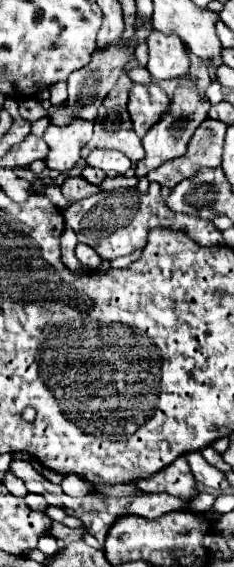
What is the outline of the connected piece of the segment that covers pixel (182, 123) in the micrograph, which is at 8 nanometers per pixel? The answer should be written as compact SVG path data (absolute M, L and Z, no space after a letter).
M197 71L197 75L201 75L201 79L197 83L193 83L191 79L187 79L185 85L181 85L175 93L175 99L171 103L171 113L165 115L157 125L153 125L153 129L147 131L147 135L143 137L143 147L147 151L145 159L141 163L137 163L135 167L135 177L141 179L145 177L151 169L157 169L159 165L163 165L165 161L171 161L175 157L183 157L187 151L187 143L193 137L195 129L209 117L209 103L203 101L203 91L209 87L209 75L205 75L205 71Z

